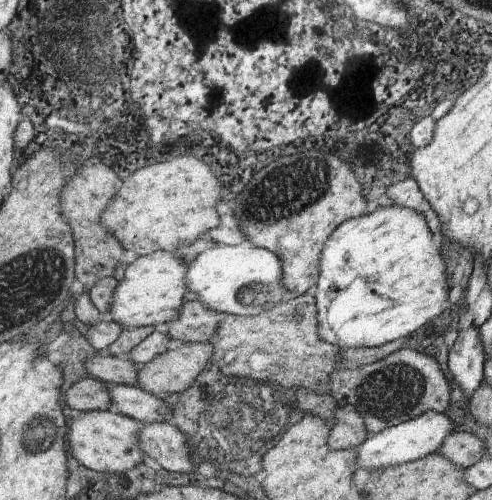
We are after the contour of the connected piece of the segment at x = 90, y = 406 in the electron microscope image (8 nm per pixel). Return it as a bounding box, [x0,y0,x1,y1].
[63,375,115,412]

